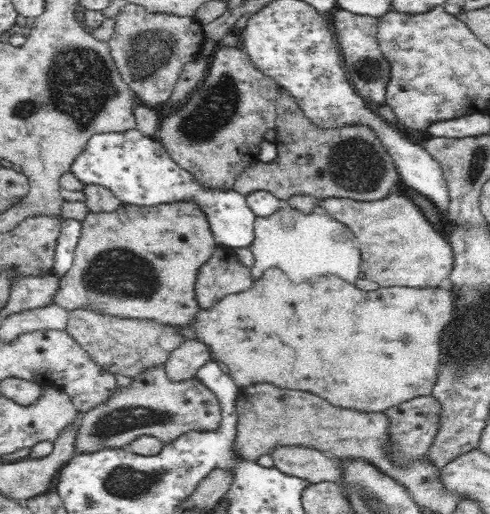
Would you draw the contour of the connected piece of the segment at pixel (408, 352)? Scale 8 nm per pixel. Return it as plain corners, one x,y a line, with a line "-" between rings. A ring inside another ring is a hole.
276,268
266,271
257,281
253,281
251,287
244,292
226,296
218,304
208,308
201,308
187,323
169,324
173,334
181,340
194,340
205,344
216,362
224,362
228,366
228,374
233,383
238,387
247,387
256,384
275,384
287,389
300,389
316,393
320,397
330,401
333,405
354,409
364,413
383,413
387,408
401,405
414,398
431,394
437,382
440,364
440,340
441,330
449,320
452,320
452,312
455,311
455,295
452,289
440,287
390,287
382,288
374,292
364,292
356,288
355,284
348,284
336,276
326,276
324,279
313,281
311,284
294,284
281,270

